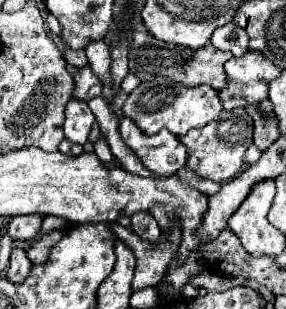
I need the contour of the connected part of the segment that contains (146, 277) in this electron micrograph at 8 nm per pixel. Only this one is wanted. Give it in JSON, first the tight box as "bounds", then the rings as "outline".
{"bounds":[111,221,181,289],"outline":[[[175,221],[171,231],[161,231],[161,237],[157,241],[143,241],[139,239],[131,229],[121,227],[117,223],[111,225],[115,235],[135,253],[137,265],[135,265],[135,277],[133,277],[133,289],[141,287],[155,287],[159,283],[169,267],[169,263],[175,259],[179,243],[181,243],[181,229]]]}

